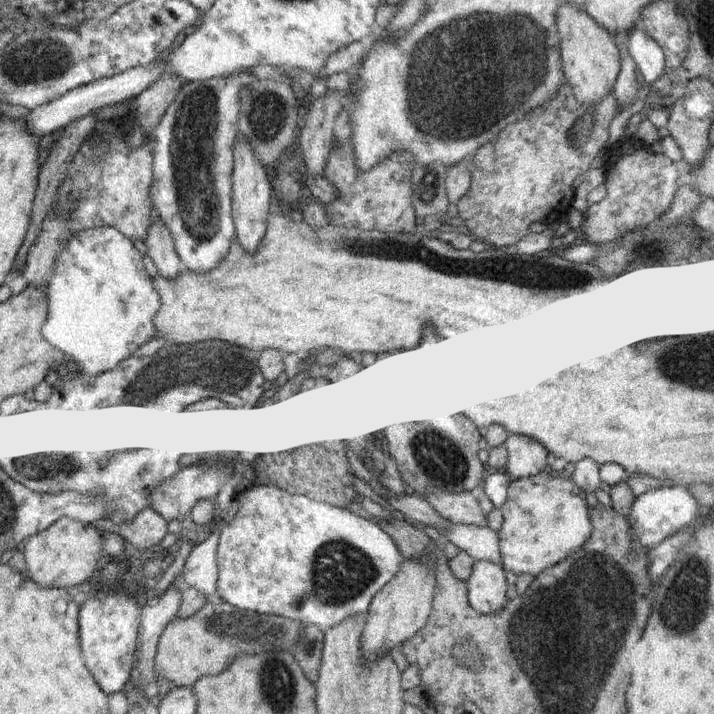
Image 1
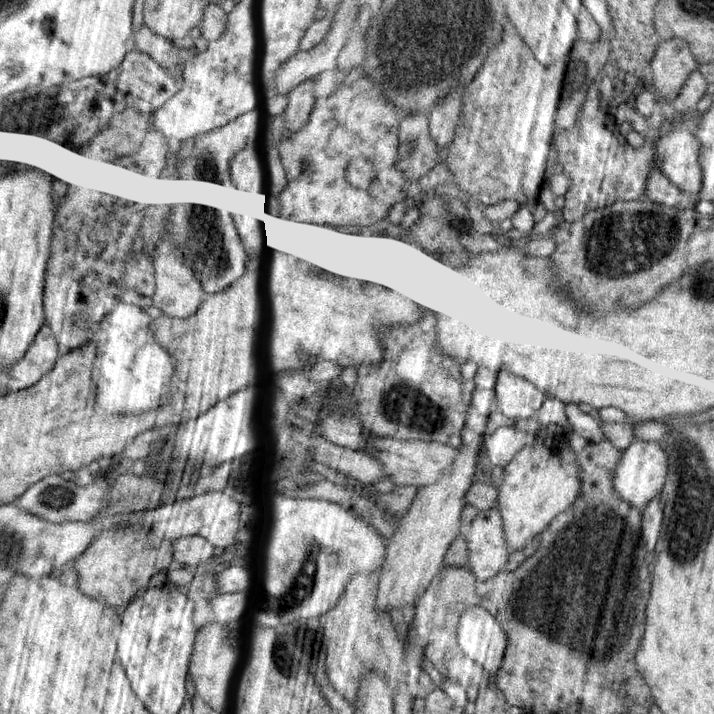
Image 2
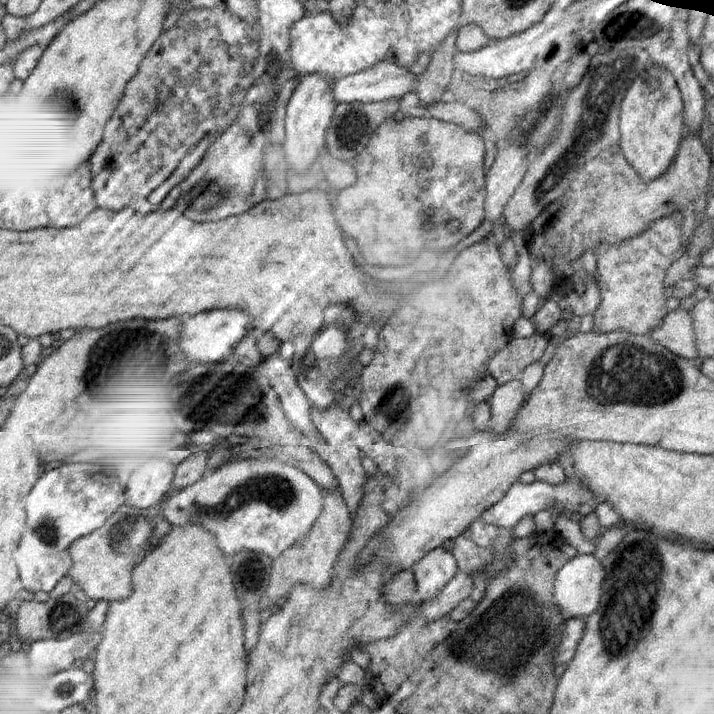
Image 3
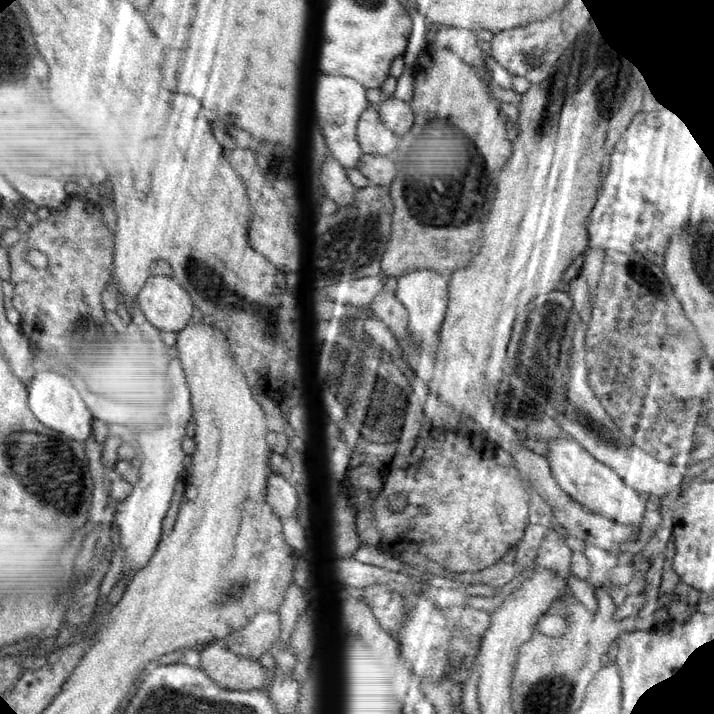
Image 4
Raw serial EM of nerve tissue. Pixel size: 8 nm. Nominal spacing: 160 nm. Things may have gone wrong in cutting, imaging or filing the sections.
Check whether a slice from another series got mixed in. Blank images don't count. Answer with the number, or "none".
none

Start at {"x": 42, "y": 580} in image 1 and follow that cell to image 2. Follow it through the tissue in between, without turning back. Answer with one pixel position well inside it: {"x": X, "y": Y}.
{"x": 117, "y": 565}

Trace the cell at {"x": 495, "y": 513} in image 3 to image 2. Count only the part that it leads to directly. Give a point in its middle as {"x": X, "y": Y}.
{"x": 505, "y": 443}

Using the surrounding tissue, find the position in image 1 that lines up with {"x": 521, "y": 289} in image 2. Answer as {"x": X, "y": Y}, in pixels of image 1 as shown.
{"x": 526, "y": 295}

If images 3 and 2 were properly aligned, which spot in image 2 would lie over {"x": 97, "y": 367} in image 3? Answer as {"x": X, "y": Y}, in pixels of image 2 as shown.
{"x": 161, "y": 483}

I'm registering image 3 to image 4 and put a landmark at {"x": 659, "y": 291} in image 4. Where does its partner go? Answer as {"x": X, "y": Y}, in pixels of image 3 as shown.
{"x": 127, "y": 127}

